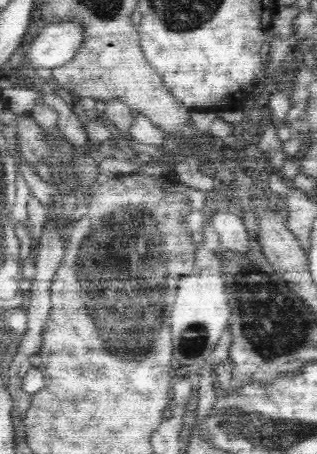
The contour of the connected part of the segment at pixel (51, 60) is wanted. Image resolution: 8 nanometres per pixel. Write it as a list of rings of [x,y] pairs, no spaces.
[[[55,21],[47,24],[32,39],[27,50],[27,59],[37,68],[51,69],[65,66],[74,58],[78,47],[83,43],[84,33],[80,23]]]

